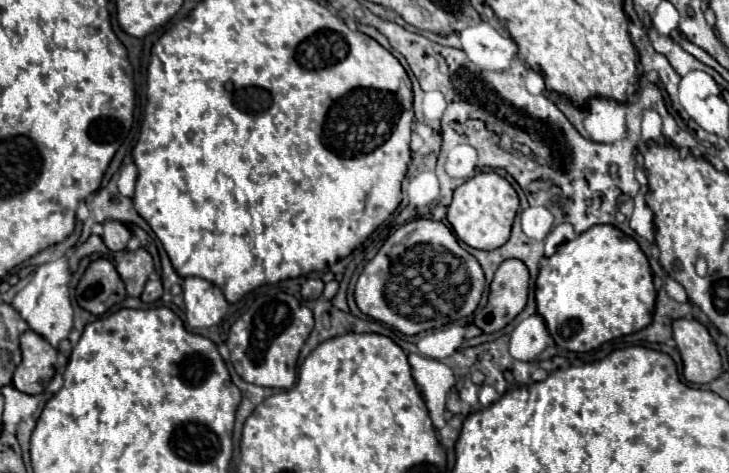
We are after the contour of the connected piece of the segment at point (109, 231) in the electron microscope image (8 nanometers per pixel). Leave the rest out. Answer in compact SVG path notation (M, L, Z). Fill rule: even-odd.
M117 220L105 222L105 232L103 232L103 242L111 252L119 252L127 248L127 242L131 238L131 230Z

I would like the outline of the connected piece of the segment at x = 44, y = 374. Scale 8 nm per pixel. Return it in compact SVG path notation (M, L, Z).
M33 330L21 334L23 360L15 370L13 386L25 394L41 394L51 382L56 370L54 362L58 351Z

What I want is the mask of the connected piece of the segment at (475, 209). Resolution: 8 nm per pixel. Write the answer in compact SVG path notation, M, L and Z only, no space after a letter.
M483 172L473 176L455 190L453 202L449 204L447 220L453 226L455 234L471 248L495 250L509 240L517 210L519 210L519 196L515 188L499 174Z

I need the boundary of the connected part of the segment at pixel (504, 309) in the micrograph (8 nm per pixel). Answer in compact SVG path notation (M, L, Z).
M505 260L491 282L487 306L475 314L475 326L483 332L497 332L505 328L527 304L529 270L521 260Z

